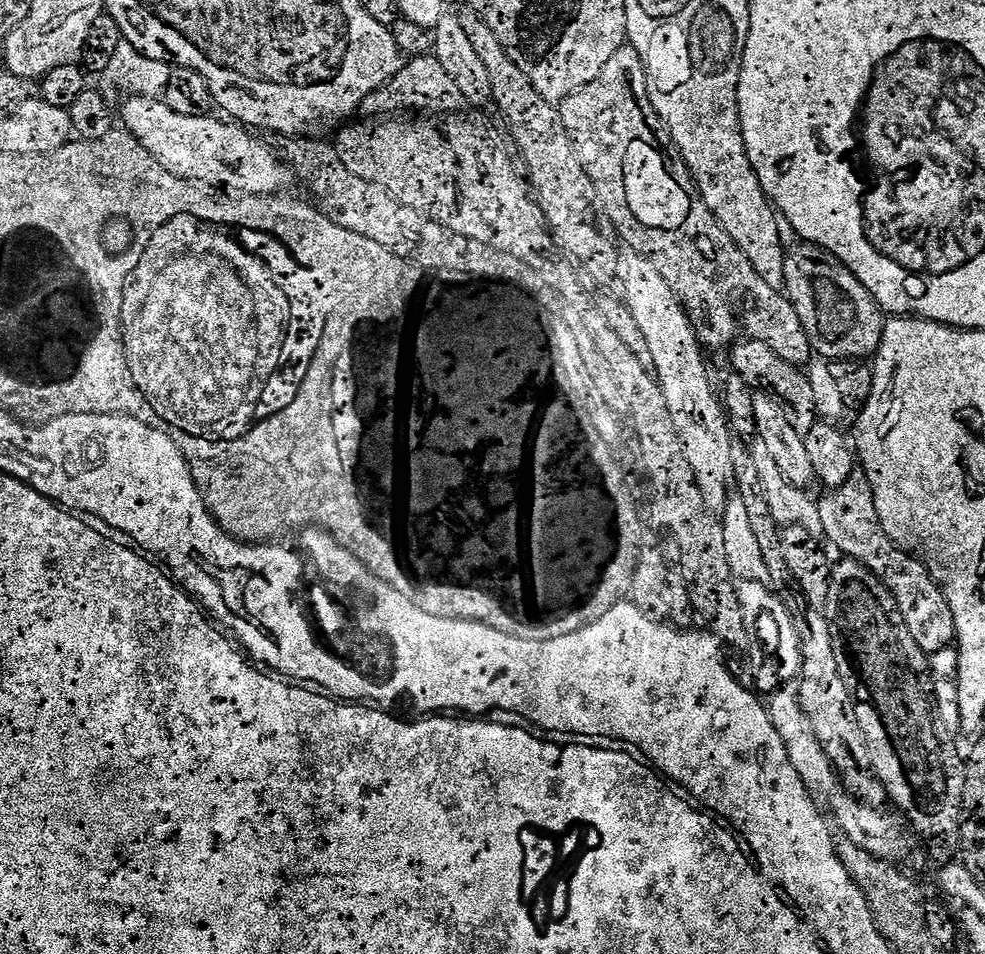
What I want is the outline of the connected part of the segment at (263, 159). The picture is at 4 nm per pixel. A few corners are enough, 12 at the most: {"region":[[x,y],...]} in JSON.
{"region":[[129,95],[123,127],[170,174],[275,196],[285,165],[247,127]]}

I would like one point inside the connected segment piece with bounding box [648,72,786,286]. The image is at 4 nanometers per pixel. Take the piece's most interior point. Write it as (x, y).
(704, 121)

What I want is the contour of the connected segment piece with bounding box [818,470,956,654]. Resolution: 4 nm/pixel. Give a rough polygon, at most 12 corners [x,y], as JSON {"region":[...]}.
{"region":[[863,471],[818,504],[823,534],[884,583],[925,654],[956,643],[928,567],[882,530]]}

